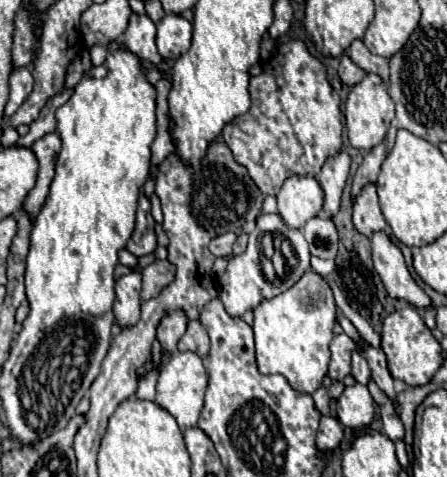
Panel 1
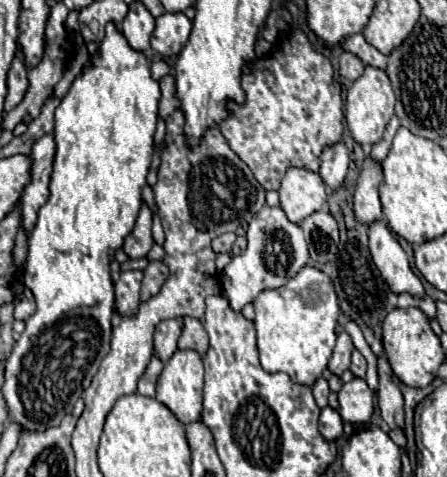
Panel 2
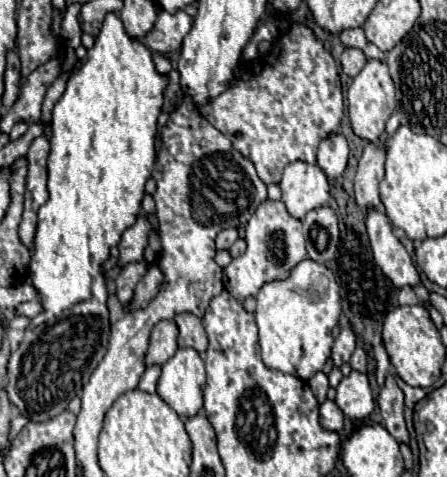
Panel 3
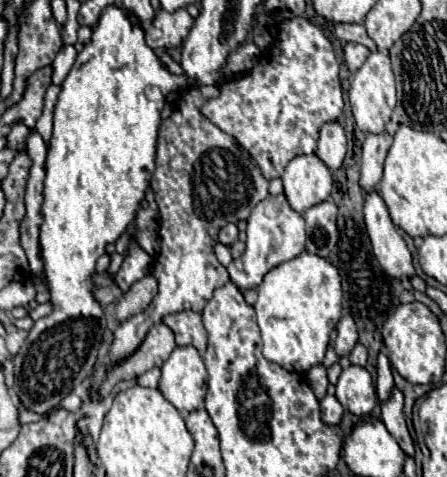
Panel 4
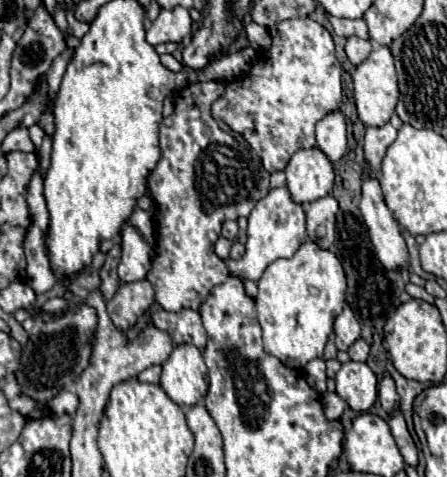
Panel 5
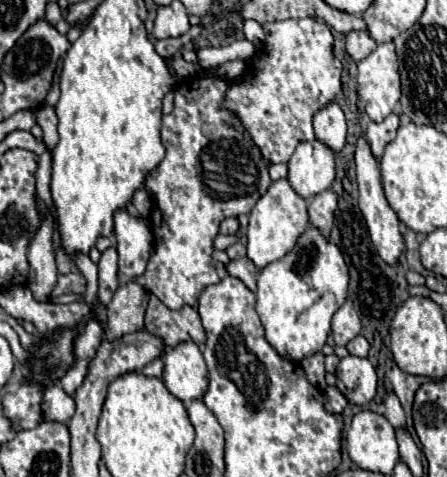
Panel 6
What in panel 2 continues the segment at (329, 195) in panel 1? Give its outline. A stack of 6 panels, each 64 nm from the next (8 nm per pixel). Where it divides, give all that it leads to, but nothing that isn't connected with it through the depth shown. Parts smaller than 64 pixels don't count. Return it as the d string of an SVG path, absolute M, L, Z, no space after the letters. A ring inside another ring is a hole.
M336 142L336 144L330 144L322 150L320 154L320 176L324 178L326 186L330 186L332 190L336 190L346 172L348 172L348 148L344 146L344 142Z

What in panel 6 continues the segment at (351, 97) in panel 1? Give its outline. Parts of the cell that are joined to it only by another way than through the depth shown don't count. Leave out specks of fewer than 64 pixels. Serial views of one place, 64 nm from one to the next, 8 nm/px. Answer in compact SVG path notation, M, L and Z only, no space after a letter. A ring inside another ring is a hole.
M394 42L378 44L378 48L358 62L358 100L370 120L384 120L390 112L396 110L400 100L400 72L398 72L398 58Z

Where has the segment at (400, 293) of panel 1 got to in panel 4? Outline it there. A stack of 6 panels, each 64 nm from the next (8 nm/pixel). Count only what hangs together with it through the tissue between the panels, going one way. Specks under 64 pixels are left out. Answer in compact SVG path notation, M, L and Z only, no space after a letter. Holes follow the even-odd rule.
M378 192L364 196L364 222L368 236L372 238L374 256L378 258L384 272L394 278L412 278L416 272L412 266L410 250L404 238L398 234L398 228L390 220L388 208Z

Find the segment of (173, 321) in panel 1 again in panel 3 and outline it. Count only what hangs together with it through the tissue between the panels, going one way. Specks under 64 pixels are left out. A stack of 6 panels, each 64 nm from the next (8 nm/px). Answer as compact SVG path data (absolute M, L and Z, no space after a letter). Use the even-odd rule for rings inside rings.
M162 320L152 328L152 336L148 342L148 350L146 350L146 366L158 364L162 366L176 350L176 336L178 336L178 328L170 322L170 320Z

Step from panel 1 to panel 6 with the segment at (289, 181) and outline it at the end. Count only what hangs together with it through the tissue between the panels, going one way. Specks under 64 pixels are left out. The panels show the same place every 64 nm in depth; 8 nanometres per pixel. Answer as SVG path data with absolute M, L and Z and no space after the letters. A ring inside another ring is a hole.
M320 140L300 142L288 162L288 180L292 188L312 198L316 192L330 188L336 176L336 154Z

